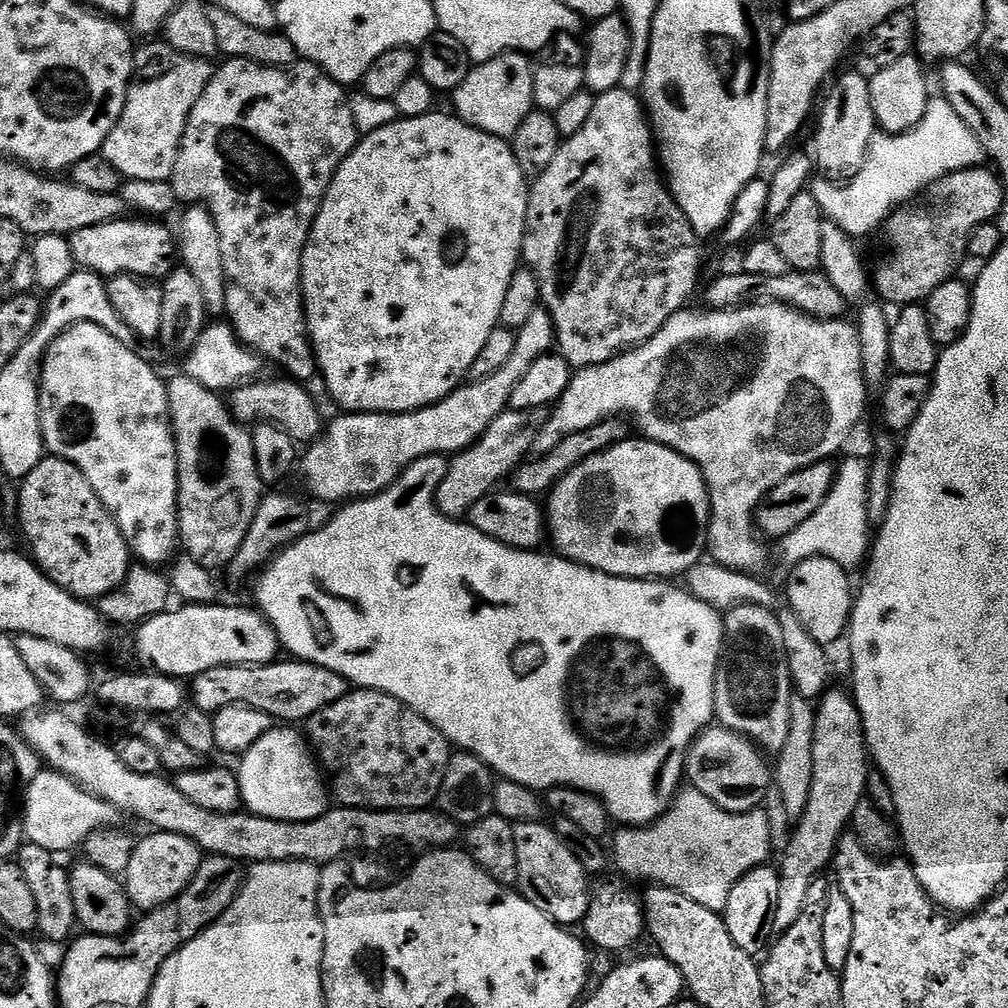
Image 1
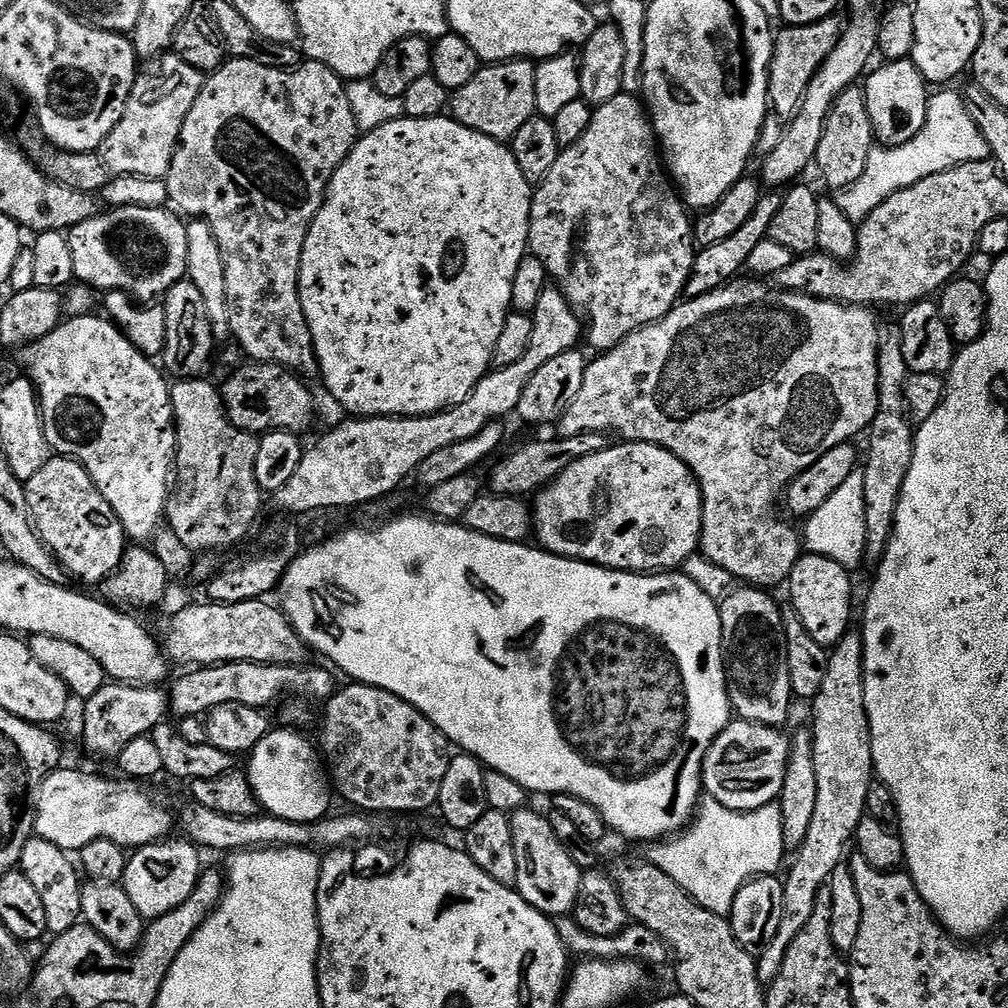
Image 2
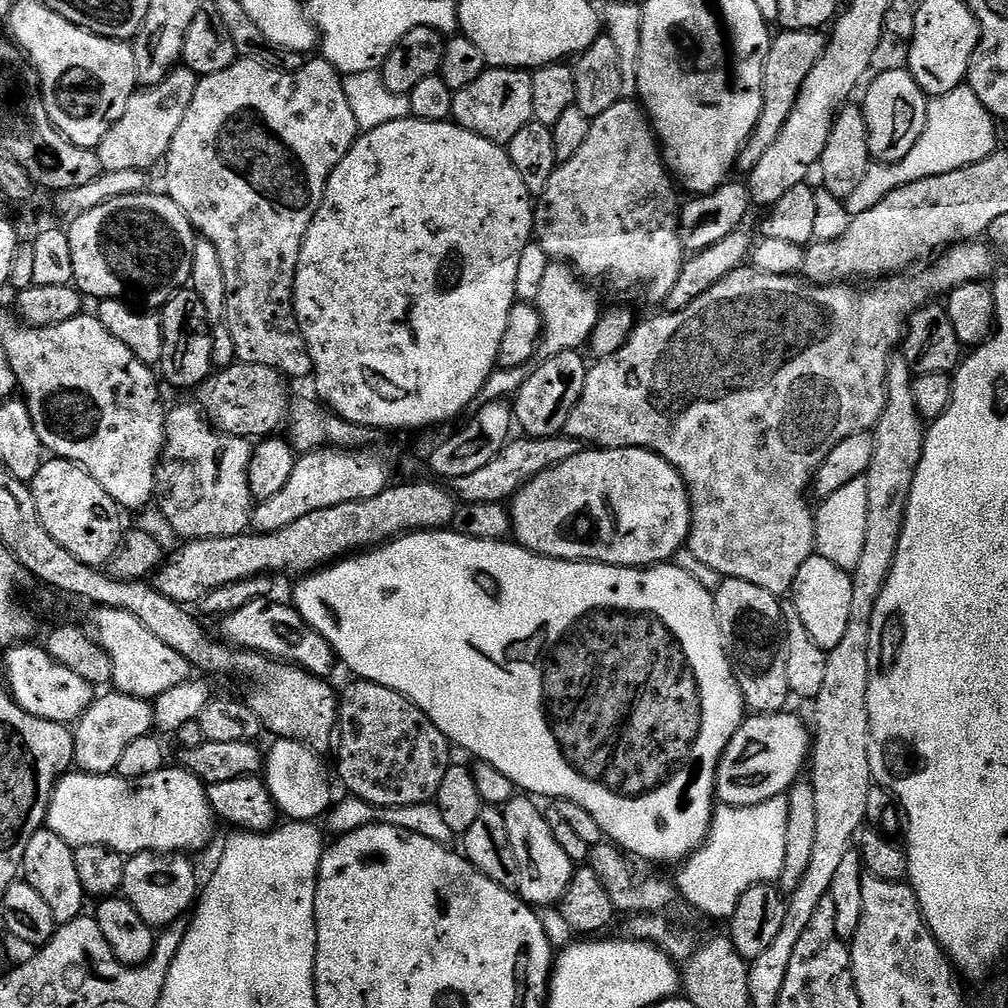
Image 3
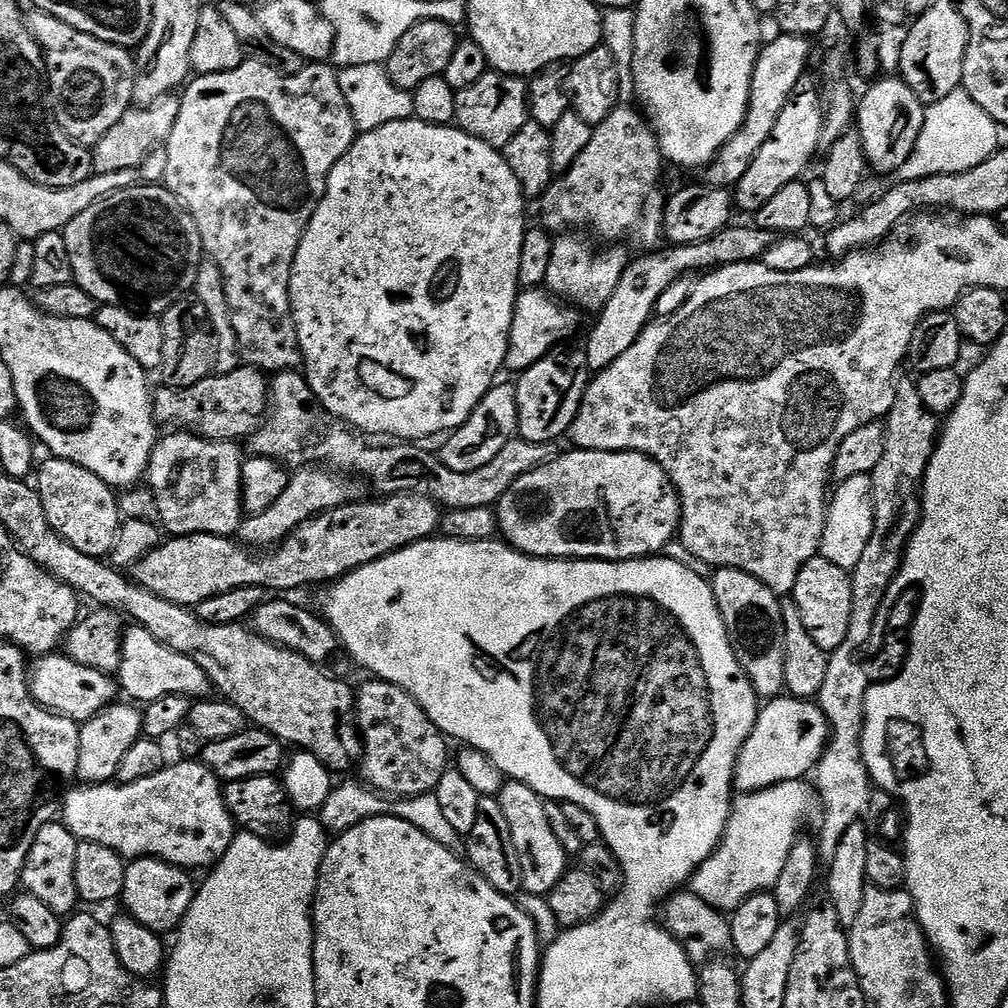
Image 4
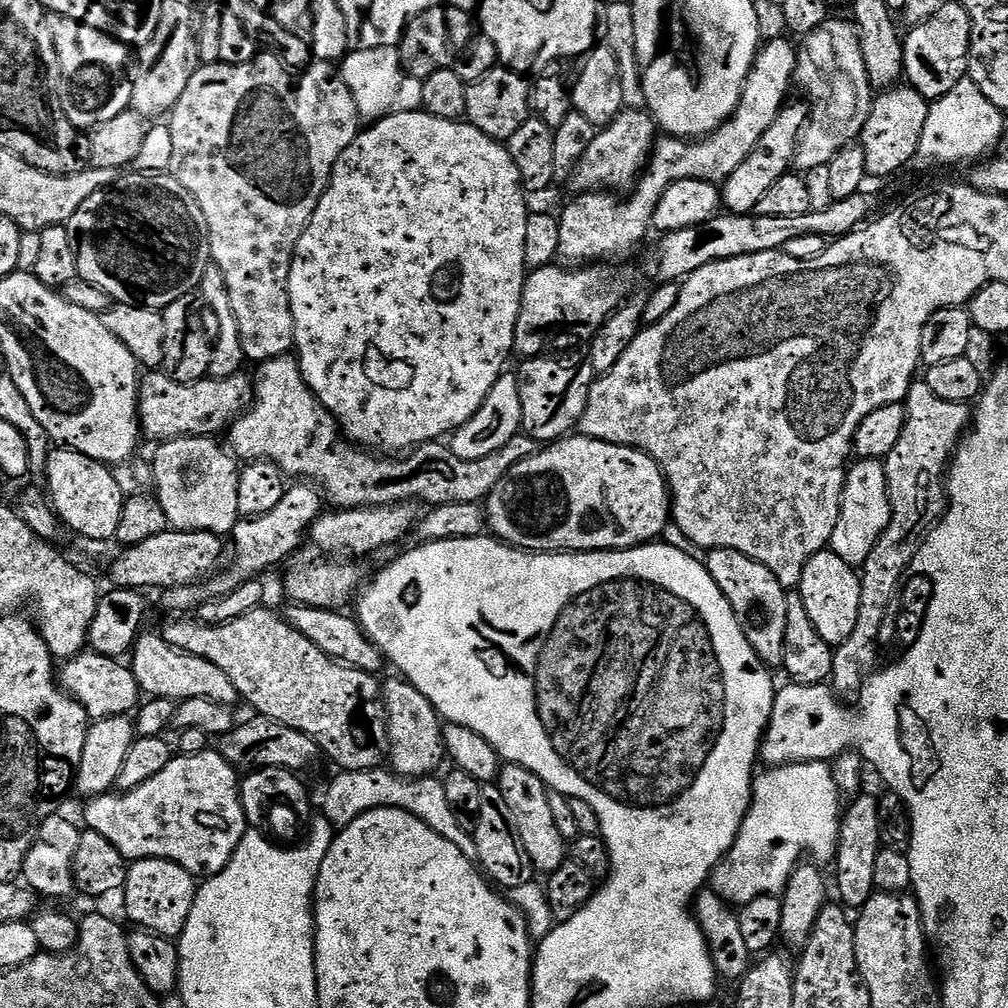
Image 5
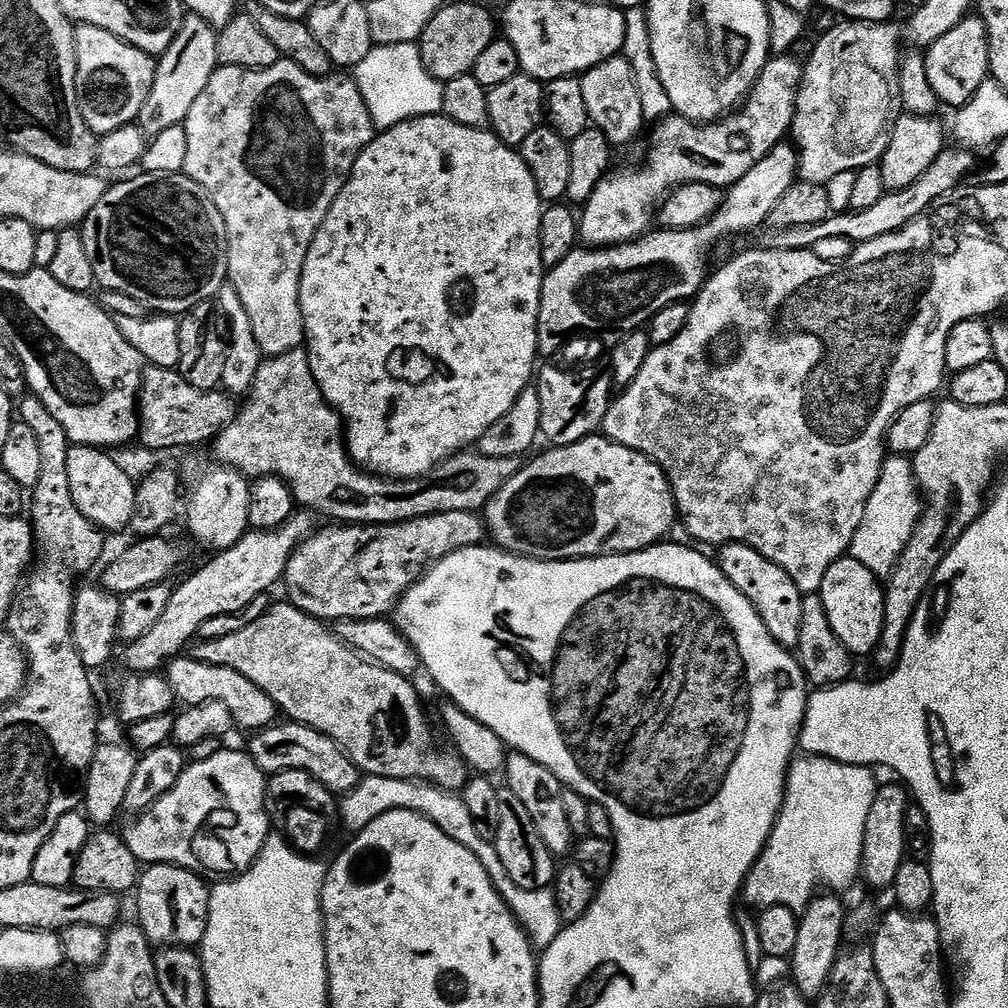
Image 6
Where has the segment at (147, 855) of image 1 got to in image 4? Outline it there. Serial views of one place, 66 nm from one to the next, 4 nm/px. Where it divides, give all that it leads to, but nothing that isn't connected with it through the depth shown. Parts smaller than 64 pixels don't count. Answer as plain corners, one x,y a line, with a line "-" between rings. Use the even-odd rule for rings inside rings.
136,858
128,864
126,870
126,882
124,883
124,894
122,904
125,904
127,915
132,916
142,926
146,926
150,931
157,934
165,934
164,932
175,933
181,922
184,920
188,907
192,904
194,895
194,883
187,871
177,868
174,864
168,864
164,860
155,858

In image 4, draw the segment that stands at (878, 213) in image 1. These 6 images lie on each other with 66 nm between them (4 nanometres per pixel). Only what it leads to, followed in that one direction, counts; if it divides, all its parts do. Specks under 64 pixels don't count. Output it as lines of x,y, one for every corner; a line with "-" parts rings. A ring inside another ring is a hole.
963,87
956,88
954,94
946,94
942,102
934,102
925,107
922,134
918,134
918,142
910,158
906,158
906,162
902,162
900,169
894,173
895,179
900,182
921,180
927,176
949,176
974,170
974,166
982,166
982,162
990,159
1001,147
1000,135
1002,129
996,120
990,118
990,114
986,114
986,110
982,110
982,106
978,106
978,102
974,102
974,98
970,98
970,94

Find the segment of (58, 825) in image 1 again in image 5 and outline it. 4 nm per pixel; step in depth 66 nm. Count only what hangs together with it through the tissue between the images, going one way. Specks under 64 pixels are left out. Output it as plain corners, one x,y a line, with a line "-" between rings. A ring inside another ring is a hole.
207,750
196,756
177,755
167,768
160,773
159,776
152,777
150,780
137,783
133,792
128,792
125,796
116,796
117,794
100,794
92,800
84,808
84,820
87,831
95,832
97,836
106,838
106,842
110,842
123,855
124,859
129,862
138,860
169,860
178,866
182,866
187,872
192,873
196,878
211,878
218,875
222,869
232,860
232,856
238,850
238,846
244,841
246,835
246,827
244,828
244,808
245,805
241,799
241,789
238,787
237,769
233,768
223,757
220,757
215,751

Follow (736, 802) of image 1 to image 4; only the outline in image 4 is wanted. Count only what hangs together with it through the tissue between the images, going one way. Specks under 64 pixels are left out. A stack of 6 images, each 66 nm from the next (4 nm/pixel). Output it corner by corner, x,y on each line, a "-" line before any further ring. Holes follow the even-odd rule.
781,694
769,699
768,704
759,709
756,714
756,725
750,730
746,742
740,747
740,753
736,759
736,769
732,772
732,782
737,793
761,792
775,784
785,784
791,780
803,781
804,775
811,773
824,757
826,741
830,735
826,727
824,711
819,703
812,700
798,700
794,696

